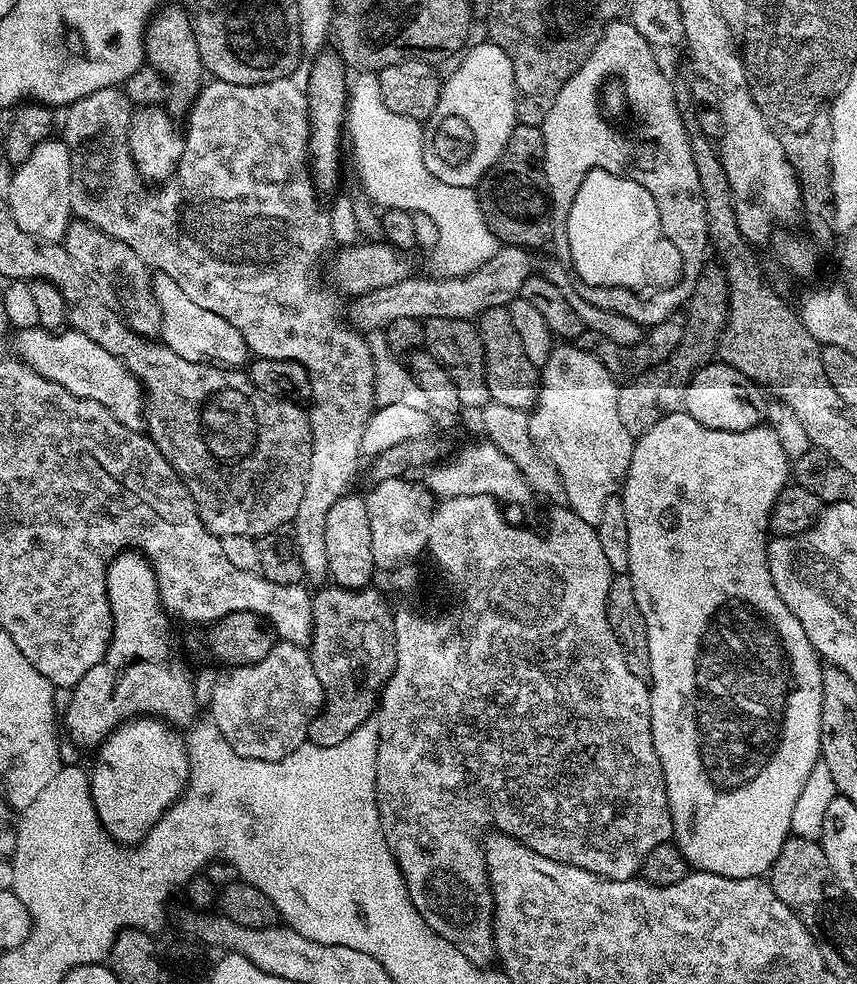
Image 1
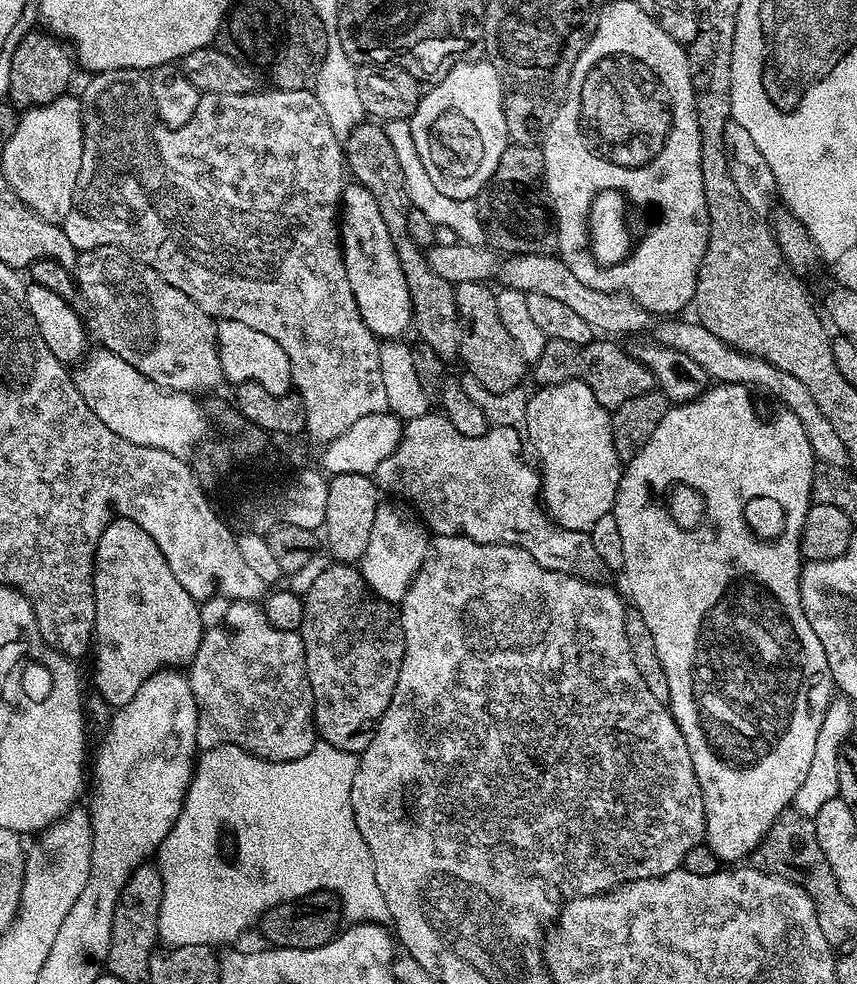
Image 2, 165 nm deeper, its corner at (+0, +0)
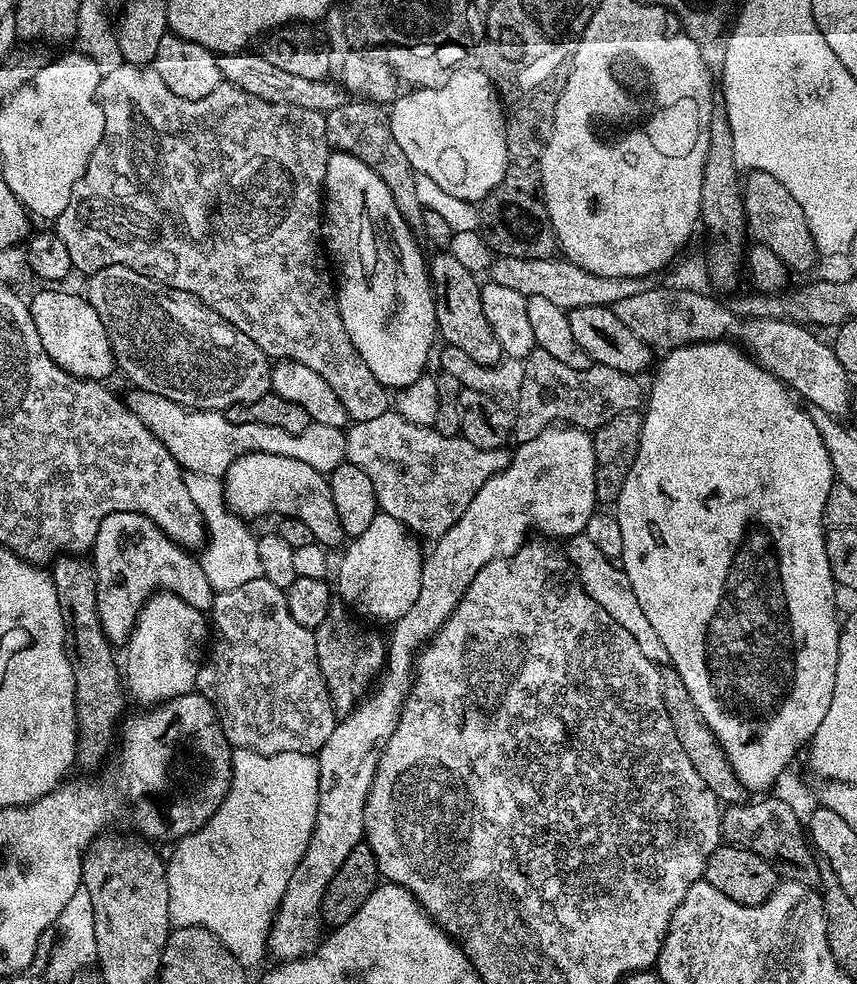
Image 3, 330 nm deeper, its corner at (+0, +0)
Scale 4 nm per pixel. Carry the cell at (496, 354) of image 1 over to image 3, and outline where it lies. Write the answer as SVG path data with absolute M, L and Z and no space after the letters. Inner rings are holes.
M447 250L441 251L427 261L428 275L432 278L432 295L436 297L436 327L438 336L447 346L458 346L465 354L470 354L474 362L479 364L498 364L502 353L498 346L498 338L494 338L494 330L490 330L490 322L486 322L486 314L482 311L482 287L477 273L462 266Z

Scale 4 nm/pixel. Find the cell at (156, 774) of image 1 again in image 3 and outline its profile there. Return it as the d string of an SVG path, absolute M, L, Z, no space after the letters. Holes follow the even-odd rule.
M160 590L149 596L126 641L128 661L123 661L122 672L131 699L133 696L144 703L141 705L155 706L193 691L206 656L209 636L210 624L205 613L186 602L179 594Z

